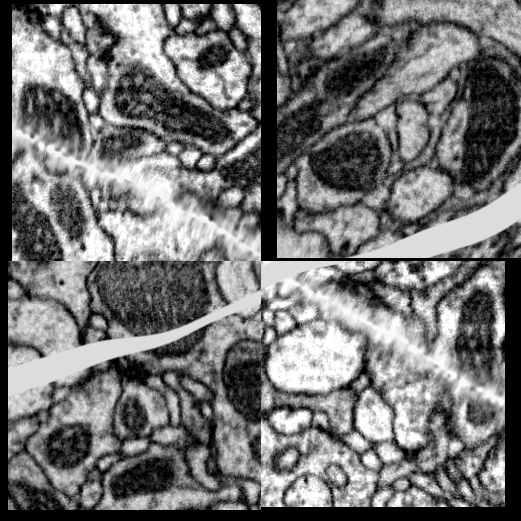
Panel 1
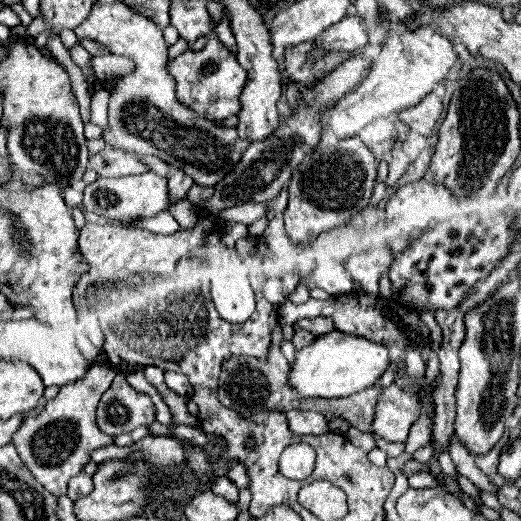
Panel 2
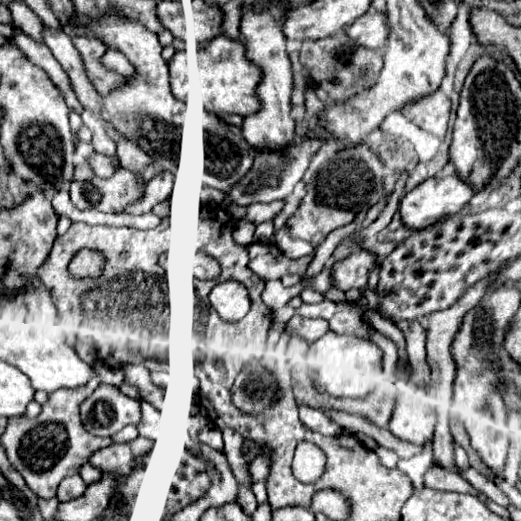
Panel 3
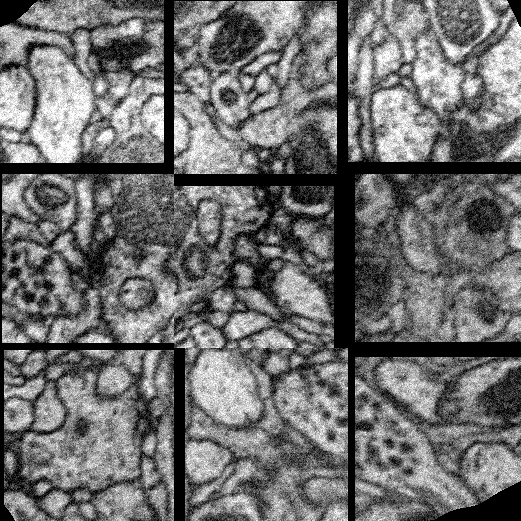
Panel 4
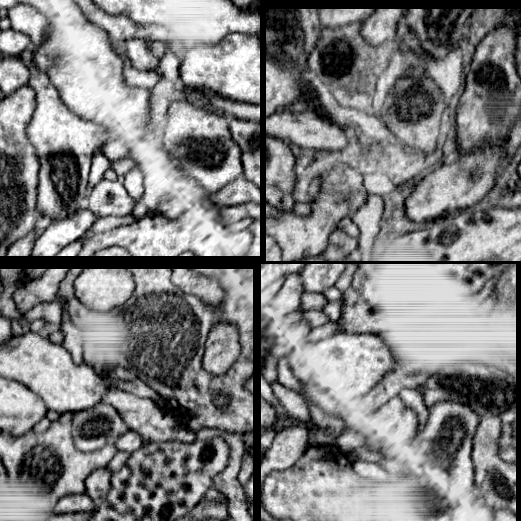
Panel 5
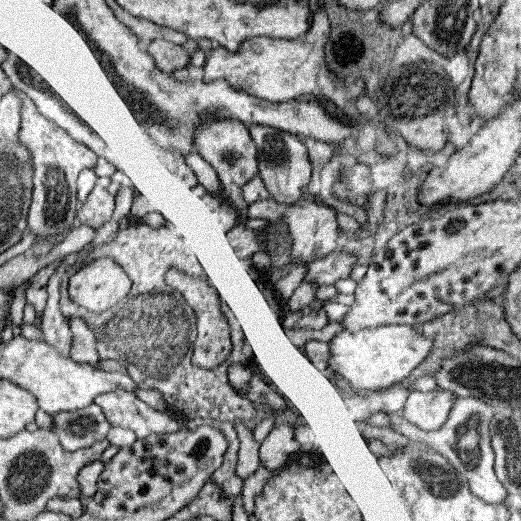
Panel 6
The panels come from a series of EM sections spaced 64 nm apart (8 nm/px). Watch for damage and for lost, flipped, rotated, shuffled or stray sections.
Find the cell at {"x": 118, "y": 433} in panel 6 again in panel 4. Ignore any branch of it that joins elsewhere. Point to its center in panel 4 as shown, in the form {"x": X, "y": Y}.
{"x": 51, "y": 231}

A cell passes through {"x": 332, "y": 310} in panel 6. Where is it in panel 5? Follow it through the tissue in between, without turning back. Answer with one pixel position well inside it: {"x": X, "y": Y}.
{"x": 317, "y": 318}

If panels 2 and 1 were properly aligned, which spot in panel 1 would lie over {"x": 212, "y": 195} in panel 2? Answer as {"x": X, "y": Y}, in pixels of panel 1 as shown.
{"x": 216, "y": 173}

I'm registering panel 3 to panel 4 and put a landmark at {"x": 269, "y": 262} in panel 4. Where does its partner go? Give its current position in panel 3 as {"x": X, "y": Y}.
{"x": 267, "y": 236}

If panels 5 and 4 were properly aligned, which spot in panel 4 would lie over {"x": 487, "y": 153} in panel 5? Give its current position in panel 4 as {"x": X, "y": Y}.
{"x": 476, "y": 410}

